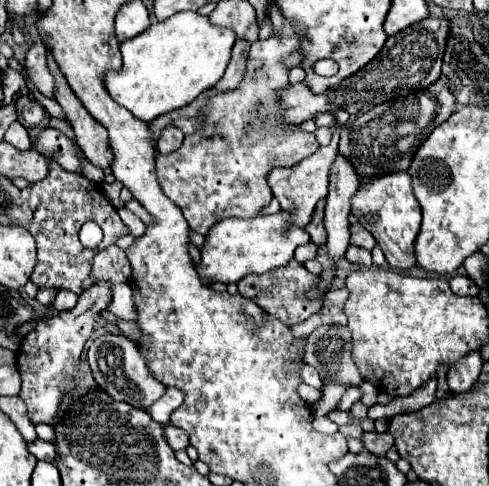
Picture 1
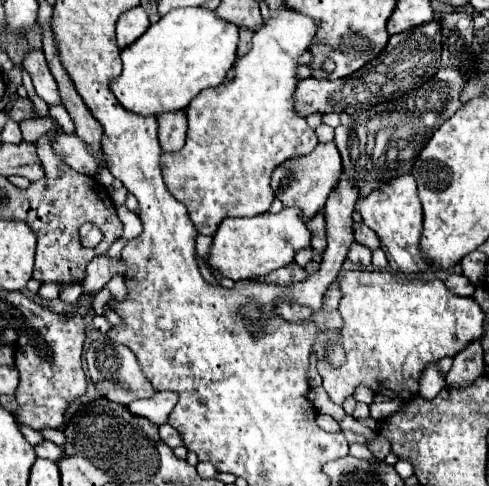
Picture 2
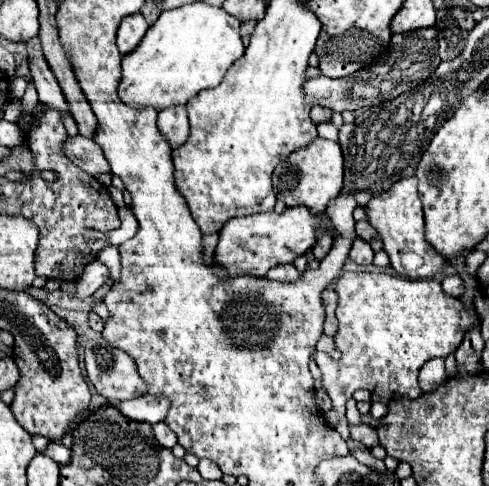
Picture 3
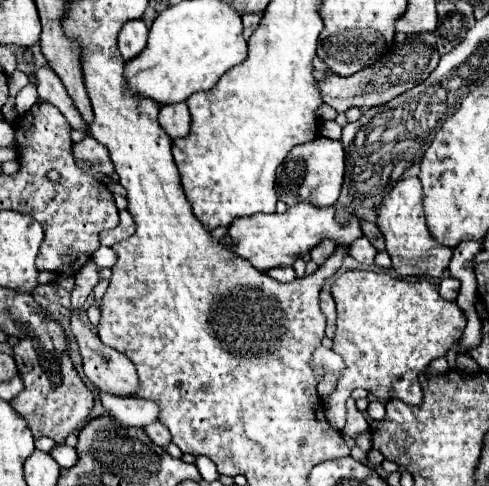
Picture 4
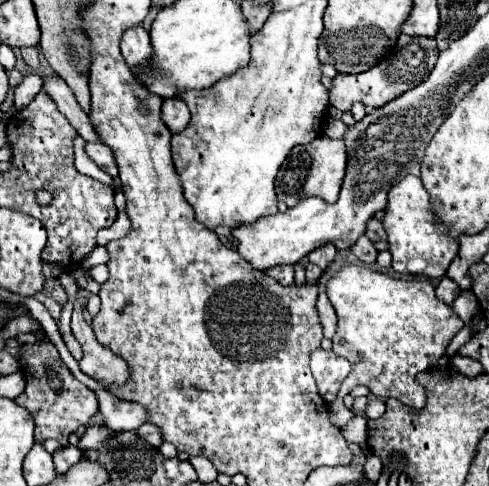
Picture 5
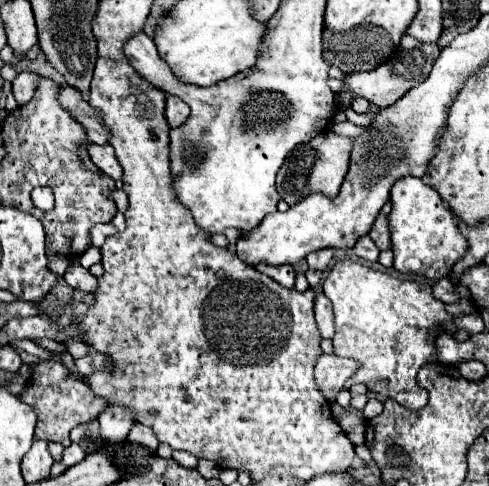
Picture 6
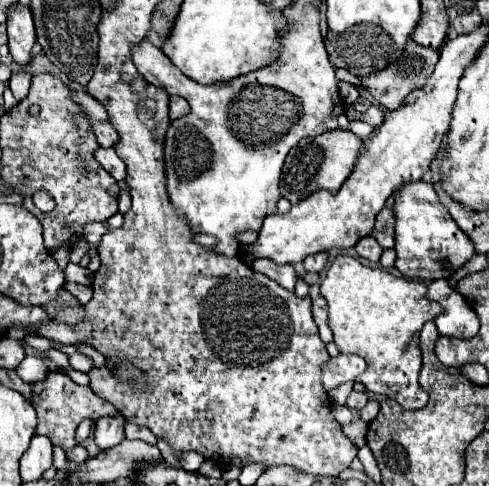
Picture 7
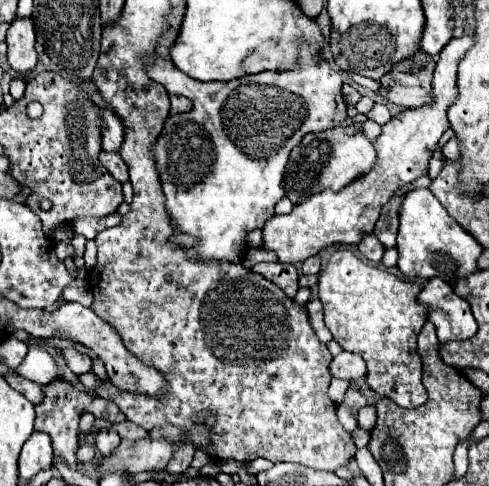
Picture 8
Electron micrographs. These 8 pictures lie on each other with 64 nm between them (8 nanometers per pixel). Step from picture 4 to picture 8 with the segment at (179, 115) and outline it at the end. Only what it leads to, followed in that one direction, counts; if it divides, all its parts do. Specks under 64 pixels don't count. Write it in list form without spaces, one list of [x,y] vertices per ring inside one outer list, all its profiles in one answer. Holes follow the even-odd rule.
[[[170,96],[170,102],[172,102],[172,108],[170,108],[170,114],[180,114],[180,112],[188,112],[192,108],[190,100],[184,98],[184,96]]]

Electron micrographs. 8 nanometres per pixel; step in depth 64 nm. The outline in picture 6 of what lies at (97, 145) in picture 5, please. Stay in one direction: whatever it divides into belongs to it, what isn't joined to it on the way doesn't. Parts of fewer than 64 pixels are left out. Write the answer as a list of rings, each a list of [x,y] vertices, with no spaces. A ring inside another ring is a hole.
[[[90,144],[90,146],[88,146],[88,154],[90,154],[92,162],[94,162],[104,174],[108,174],[108,176],[114,178],[114,180],[120,180],[120,178],[122,178],[122,166],[118,164],[118,160],[116,160],[114,150],[112,150],[110,144],[104,144],[104,146]]]

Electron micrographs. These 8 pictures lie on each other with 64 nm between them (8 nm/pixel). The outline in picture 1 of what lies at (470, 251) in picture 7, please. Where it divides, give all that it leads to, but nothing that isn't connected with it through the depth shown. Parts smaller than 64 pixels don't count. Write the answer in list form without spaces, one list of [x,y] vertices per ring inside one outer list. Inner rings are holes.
[[[390,172],[360,182],[356,196],[352,196],[352,214],[374,236],[392,268],[408,270],[416,266],[414,240],[420,230],[420,204],[414,198],[408,172]]]

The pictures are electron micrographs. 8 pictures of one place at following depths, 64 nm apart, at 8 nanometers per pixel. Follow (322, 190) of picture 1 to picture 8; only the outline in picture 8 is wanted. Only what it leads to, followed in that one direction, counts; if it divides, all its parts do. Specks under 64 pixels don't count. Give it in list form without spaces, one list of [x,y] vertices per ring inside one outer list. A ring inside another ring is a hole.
[[[356,124],[348,128],[336,126],[332,130],[324,130],[318,134],[308,134],[302,142],[290,152],[290,160],[284,172],[284,192],[290,202],[298,204],[310,194],[316,194],[324,188],[342,190],[354,178],[366,174],[376,162],[376,150],[372,148],[372,140],[368,140]]]

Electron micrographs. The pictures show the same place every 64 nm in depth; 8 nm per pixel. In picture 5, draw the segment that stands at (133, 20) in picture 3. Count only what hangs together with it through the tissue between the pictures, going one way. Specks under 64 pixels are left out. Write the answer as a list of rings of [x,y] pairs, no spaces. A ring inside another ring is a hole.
[[[142,24],[132,26],[124,32],[122,42],[120,42],[122,56],[130,68],[144,64],[152,56],[152,46],[150,46],[150,36],[142,28]]]

